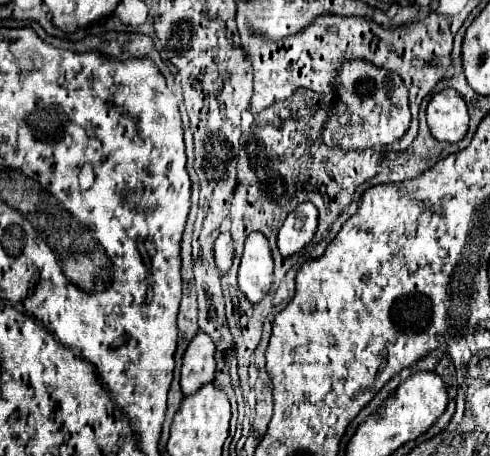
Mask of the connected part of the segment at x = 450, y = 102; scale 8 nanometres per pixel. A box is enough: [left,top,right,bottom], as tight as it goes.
[427,90,469,144]

